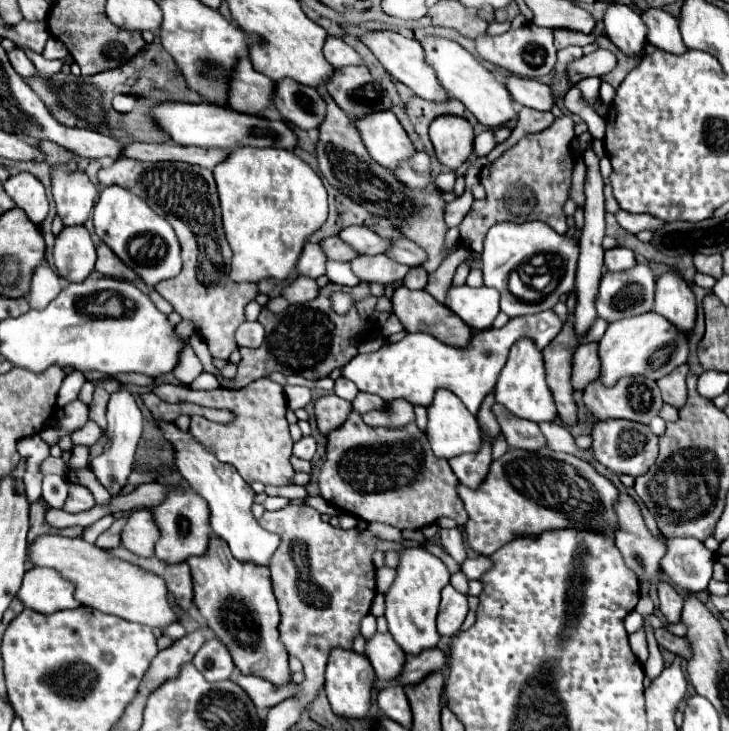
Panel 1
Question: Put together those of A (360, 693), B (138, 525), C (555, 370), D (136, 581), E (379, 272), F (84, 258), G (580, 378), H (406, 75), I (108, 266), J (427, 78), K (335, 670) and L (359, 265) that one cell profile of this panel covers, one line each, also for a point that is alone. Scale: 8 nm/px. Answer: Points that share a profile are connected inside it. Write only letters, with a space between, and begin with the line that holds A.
A K
B
C
D
E L
F
G
H J
I

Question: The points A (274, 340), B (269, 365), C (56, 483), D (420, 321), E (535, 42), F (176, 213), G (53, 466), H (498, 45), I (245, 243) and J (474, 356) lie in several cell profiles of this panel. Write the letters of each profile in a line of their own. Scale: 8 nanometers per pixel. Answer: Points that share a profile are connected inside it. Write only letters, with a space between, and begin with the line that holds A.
A B
C
D
E H
F
G
I
J

